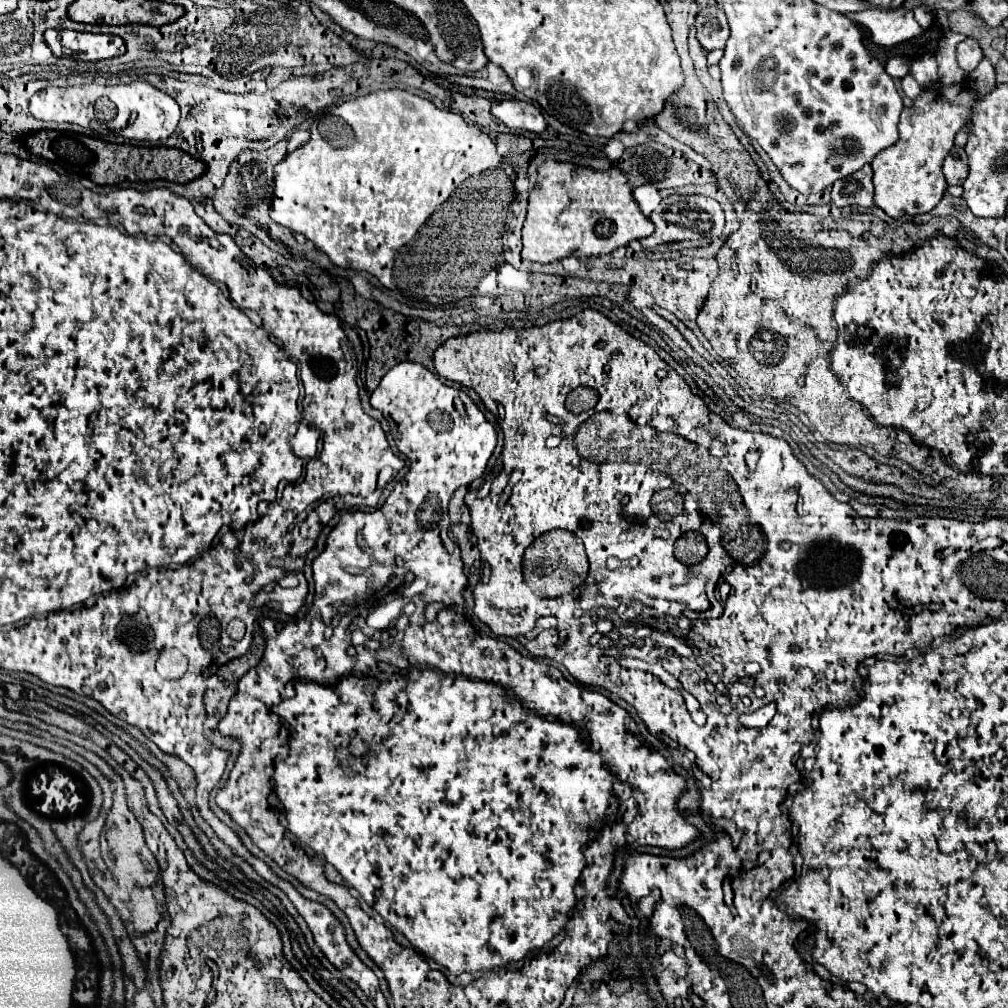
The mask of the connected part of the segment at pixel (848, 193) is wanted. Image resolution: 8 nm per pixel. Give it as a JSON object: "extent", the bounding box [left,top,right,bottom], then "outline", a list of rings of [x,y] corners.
{"extent":[831,166,873,208],"outline":[[[863,166],[855,174],[841,178],[831,188],[831,202],[837,208],[845,206],[873,206],[873,182],[871,182],[873,170],[871,166]]]}

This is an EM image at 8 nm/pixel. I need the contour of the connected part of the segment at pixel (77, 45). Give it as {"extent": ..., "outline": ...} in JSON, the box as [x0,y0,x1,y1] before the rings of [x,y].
{"extent":[45,30,125,60],"outline":[[[47,30],[45,40],[57,58],[105,60],[125,54],[125,44],[113,34],[87,34],[73,30]]]}

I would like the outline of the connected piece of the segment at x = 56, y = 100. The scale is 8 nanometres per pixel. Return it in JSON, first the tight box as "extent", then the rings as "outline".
{"extent":[29,82,179,140],"outline":[[[131,82],[121,86],[101,86],[101,84],[83,84],[83,86],[49,86],[37,92],[29,110],[37,120],[53,120],[53,122],[73,122],[83,128],[91,124],[109,124],[109,130],[131,140],[165,140],[173,134],[179,122],[179,104],[165,92],[153,88],[147,82]]]}

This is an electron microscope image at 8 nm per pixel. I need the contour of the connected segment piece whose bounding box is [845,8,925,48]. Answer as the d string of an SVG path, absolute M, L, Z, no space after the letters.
M901 8L901 10L861 10L855 14L845 14L851 18L855 24L865 26L871 32L871 38L875 44L893 48L901 42L907 42L915 36L923 36L925 30L917 24L913 18L911 8Z

